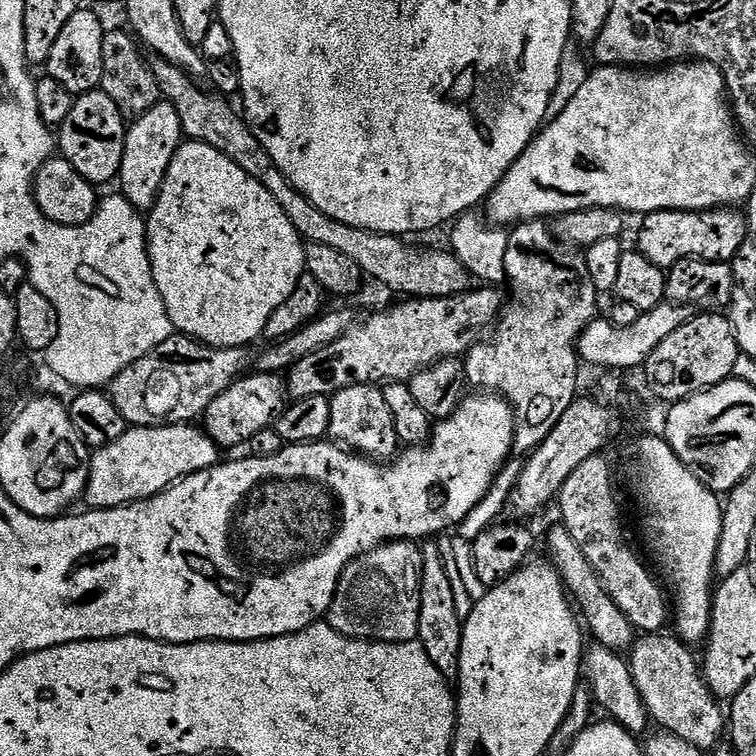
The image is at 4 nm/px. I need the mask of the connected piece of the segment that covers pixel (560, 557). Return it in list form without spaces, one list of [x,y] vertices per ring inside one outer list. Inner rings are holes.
[[[556,522],[556,525],[548,532],[548,552],[547,555],[550,557],[551,563],[555,564],[560,571],[564,587],[567,588],[569,597],[574,601],[590,636],[590,631],[592,631],[591,639],[615,652],[627,653],[638,639],[636,627],[632,625],[630,618],[626,618],[626,614],[622,614],[622,610],[618,610],[614,598],[610,598],[606,586],[598,578],[598,574],[590,566],[590,562],[586,562],[586,554],[582,554],[578,542],[574,542],[574,538],[570,538],[570,530],[566,530],[566,526],[562,522]]]

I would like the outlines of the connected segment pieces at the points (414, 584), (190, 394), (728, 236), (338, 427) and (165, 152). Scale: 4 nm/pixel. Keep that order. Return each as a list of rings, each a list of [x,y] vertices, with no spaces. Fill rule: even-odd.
[[[394,540],[352,560],[340,576],[327,624],[354,640],[410,642],[418,634],[422,551],[411,540]]]
[[[174,334],[162,346],[154,346],[150,354],[138,358],[138,362],[130,362],[106,391],[130,426],[159,428],[162,424],[196,422],[222,390],[240,379],[247,369],[244,367],[250,364],[248,354],[248,348],[211,348],[189,336]]]
[[[732,206],[709,208],[702,212],[649,212],[640,224],[638,251],[659,268],[669,269],[679,260],[722,260],[731,262],[746,238],[748,221],[743,211]]]
[[[375,384],[346,386],[346,390],[338,390],[330,397],[328,436],[335,443],[376,462],[391,461],[401,447],[394,414],[390,414],[383,387]]]
[[[167,102],[154,106],[154,110],[146,110],[137,120],[127,125],[122,150],[122,166],[118,177],[119,195],[125,196],[141,214],[151,212],[158,202],[158,194],[162,190],[162,182],[166,178],[166,170],[170,170],[170,162],[174,162],[174,154],[180,149],[185,139],[182,130],[182,118],[178,118],[178,110]]]

